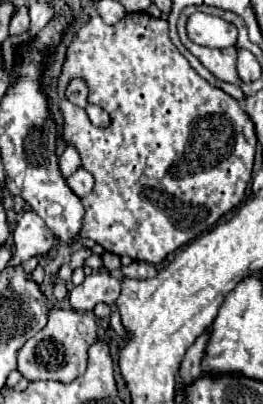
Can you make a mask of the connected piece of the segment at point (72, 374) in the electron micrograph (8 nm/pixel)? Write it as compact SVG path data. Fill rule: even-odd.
M51 309L47 325L19 349L17 371L27 381L53 379L69 383L85 373L87 349L97 339L97 325L89 313L73 309Z

